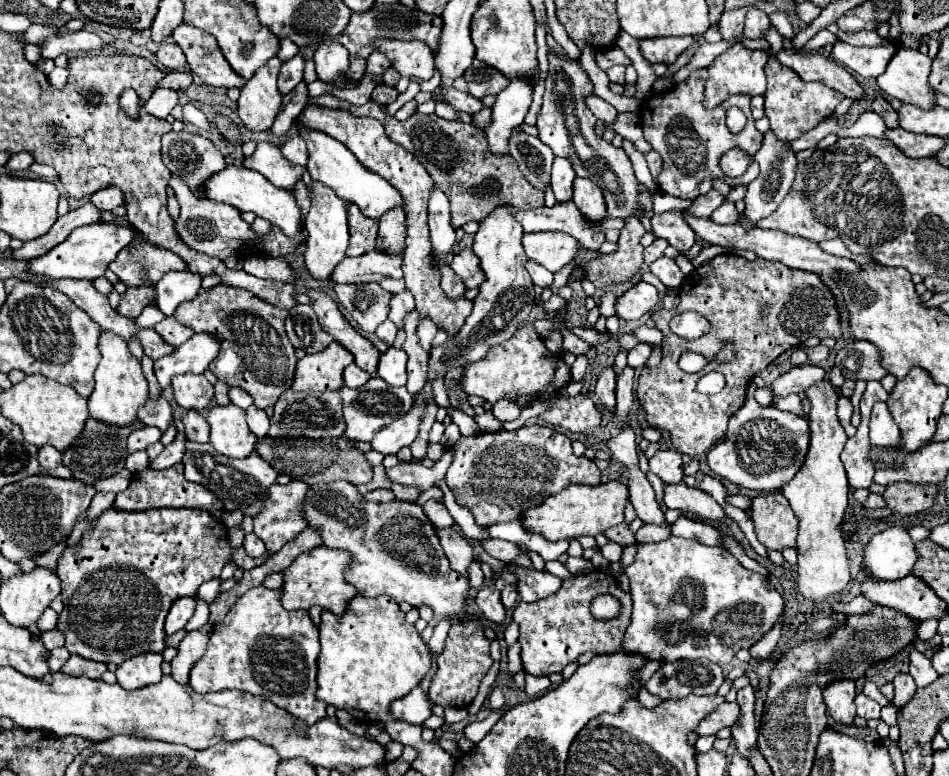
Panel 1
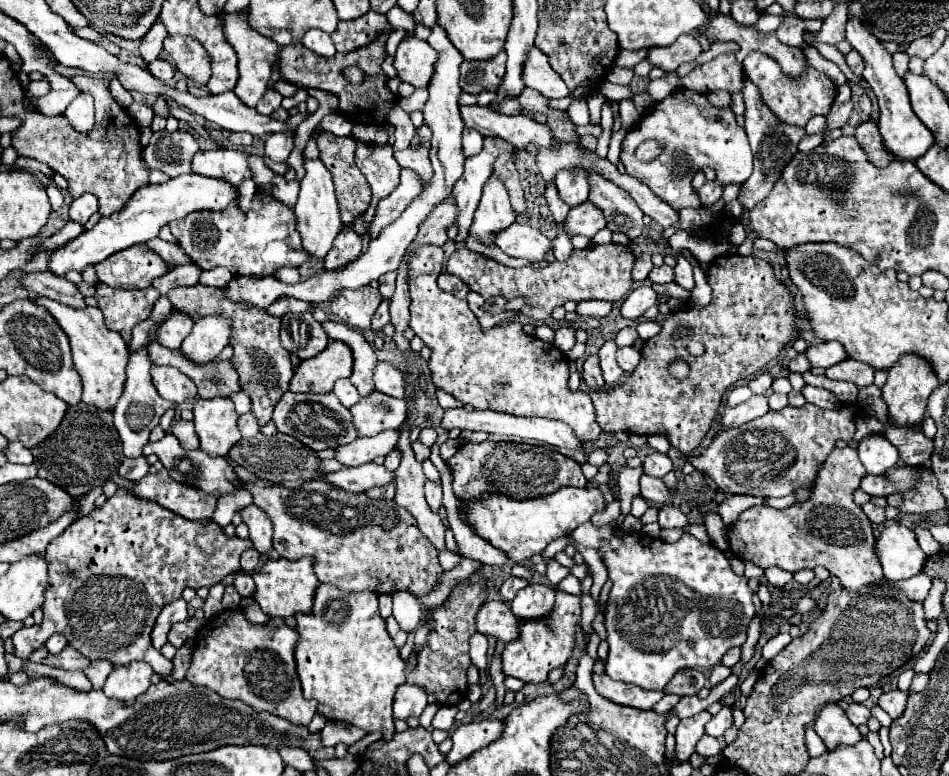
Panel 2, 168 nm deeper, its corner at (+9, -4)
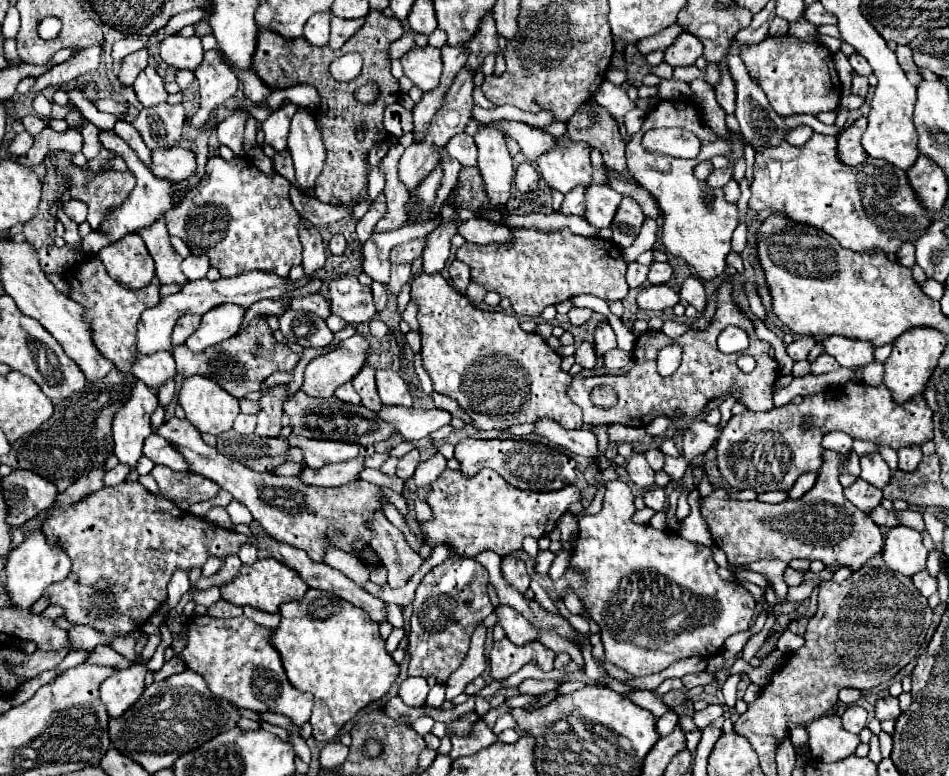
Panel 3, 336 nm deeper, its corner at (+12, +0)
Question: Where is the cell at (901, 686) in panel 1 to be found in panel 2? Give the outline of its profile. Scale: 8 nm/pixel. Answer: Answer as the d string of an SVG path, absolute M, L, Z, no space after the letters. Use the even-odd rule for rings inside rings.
M895 689L895 691L887 691L879 697L879 707L883 711L889 713L891 719L897 719L901 717L901 713L905 711L905 703L907 703L907 693Z

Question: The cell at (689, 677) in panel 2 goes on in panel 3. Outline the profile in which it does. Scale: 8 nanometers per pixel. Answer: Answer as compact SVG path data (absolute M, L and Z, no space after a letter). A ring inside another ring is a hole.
M706 671L704 673L688 673L688 675L682 677L682 683L686 685L686 689L692 689L696 685L708 685L712 681L716 681L716 677L710 675L710 673L706 673Z

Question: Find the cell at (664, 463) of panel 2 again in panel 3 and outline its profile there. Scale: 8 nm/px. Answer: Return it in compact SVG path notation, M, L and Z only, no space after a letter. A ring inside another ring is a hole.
M658 447L648 449L648 451L644 453L644 457L646 457L646 461L650 463L650 467L652 467L654 471L660 471L660 469L664 467L664 453L662 453Z

